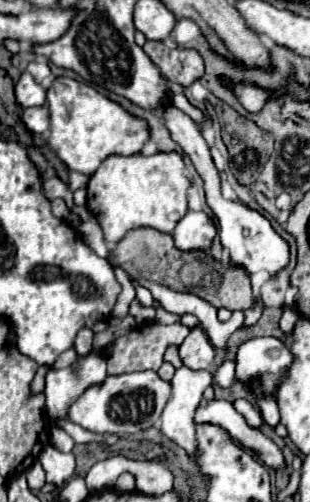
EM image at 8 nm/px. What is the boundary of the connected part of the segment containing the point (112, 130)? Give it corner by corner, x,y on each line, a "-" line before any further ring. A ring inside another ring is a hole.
57,78
47,88
47,106
51,118
49,148
67,168
85,176
91,176
107,156
137,154
149,138
145,120
133,118
117,102
111,102
95,88
73,78

